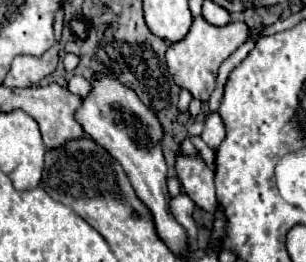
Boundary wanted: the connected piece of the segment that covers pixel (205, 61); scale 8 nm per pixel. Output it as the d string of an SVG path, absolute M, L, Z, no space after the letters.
M195 18L189 34L181 42L171 44L165 54L169 74L173 74L177 86L187 88L193 94L193 98L207 102L215 90L219 66L247 40L247 36L249 36L249 26L245 22L231 22L229 26L219 28L205 22L205 18Z

